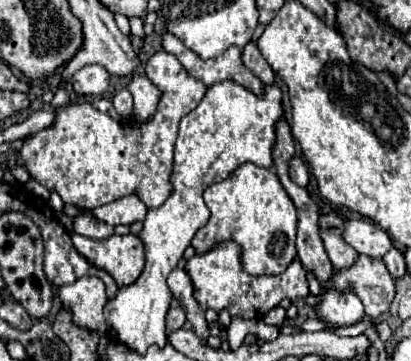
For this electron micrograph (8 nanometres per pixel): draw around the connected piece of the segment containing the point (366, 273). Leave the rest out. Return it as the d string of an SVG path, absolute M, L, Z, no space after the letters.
M360 254L354 266L334 270L332 284L336 290L354 290L370 318L378 318L394 300L394 278L380 258Z

